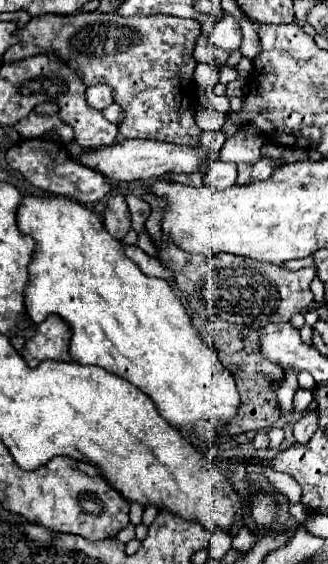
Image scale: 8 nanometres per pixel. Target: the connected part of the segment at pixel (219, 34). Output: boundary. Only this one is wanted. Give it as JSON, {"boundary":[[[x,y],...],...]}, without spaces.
{"boundary":[[[224,16],[212,30],[210,34],[210,42],[230,54],[238,52],[240,50],[240,44],[242,44],[242,32],[240,32],[240,26],[234,22],[234,18],[230,16]]]}

